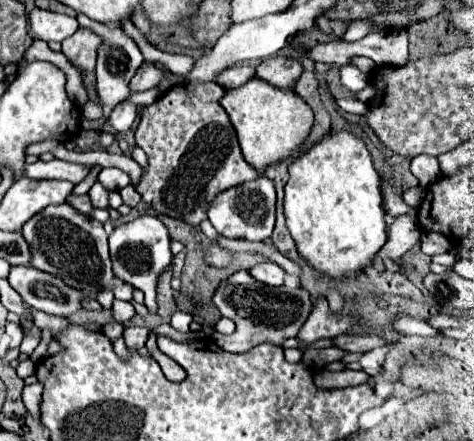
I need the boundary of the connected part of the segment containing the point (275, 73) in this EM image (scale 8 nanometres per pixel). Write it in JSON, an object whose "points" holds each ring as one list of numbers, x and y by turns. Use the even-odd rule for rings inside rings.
{"points":[[286,56,266,58,256,66,256,76,270,82,276,88,292,88,302,72,304,72,302,62,298,58]]}

